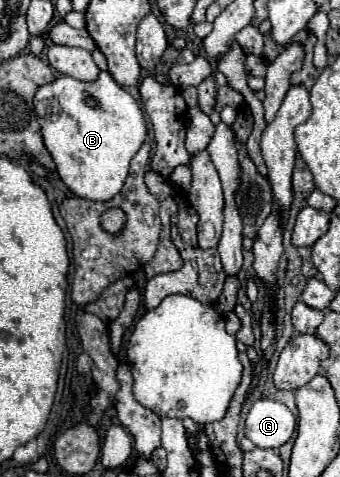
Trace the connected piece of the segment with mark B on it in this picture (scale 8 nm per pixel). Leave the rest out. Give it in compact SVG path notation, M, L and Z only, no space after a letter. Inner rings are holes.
M102 71L94 83L86 83L86 81L78 81L68 75L62 75L36 91L34 109L36 109L38 123L42 125L46 149L50 151L56 163L56 171L60 179L66 183L66 187L78 197L84 197L90 201L112 199L124 185L130 159L146 141L146 131L148 131L146 119L140 111L140 105L134 101L134 97L128 91L124 91L106 71Z

